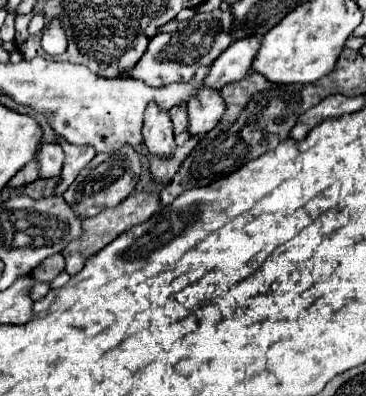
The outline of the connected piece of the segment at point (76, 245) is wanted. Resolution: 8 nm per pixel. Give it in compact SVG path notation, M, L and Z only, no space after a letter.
M133 192L129 198L125 198L119 206L115 206L113 210L103 210L101 214L93 216L93 218L87 218L85 220L85 228L83 228L83 236L81 240L73 240L65 250L63 250L63 256L65 256L65 270L69 276L75 276L83 266L85 262L97 254L99 250L103 250L109 242L113 242L121 232L129 230L131 226L135 224L143 224L145 220L149 220L157 210L159 210L159 194L153 194L153 192Z

